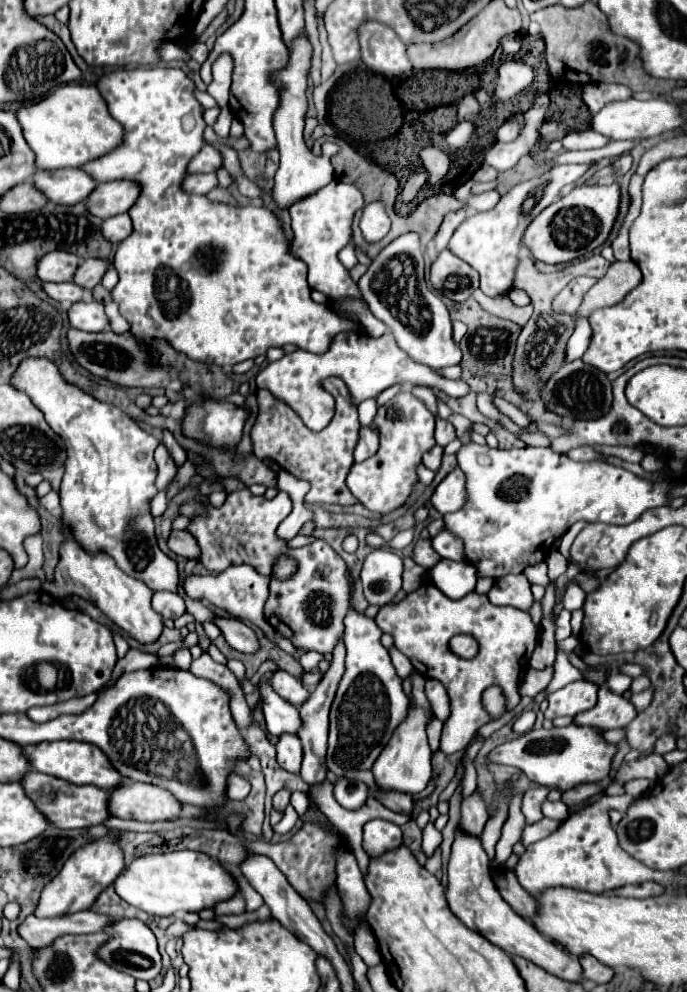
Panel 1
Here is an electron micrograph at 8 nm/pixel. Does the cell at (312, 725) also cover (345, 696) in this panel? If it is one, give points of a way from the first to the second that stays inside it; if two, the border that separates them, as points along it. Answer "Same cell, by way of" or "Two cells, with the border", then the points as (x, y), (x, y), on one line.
Two cells, with the border (328, 771), (325, 758), (328, 746), (329, 714), (331, 704), (335, 699), (335, 692), (345, 671), (346, 648), (344, 641), (342, 641)

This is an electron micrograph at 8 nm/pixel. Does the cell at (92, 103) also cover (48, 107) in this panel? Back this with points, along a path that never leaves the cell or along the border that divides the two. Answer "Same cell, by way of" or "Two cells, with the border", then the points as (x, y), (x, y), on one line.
Same cell, by way of (63, 115)

